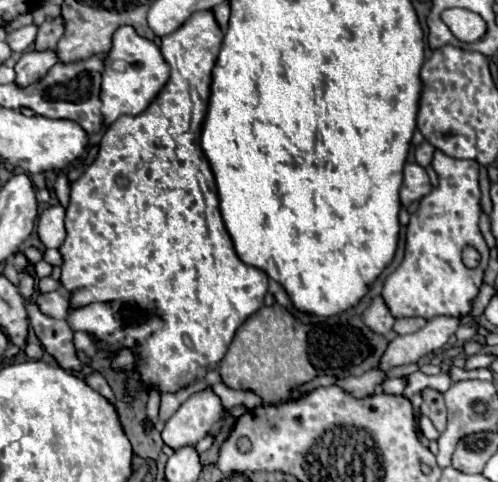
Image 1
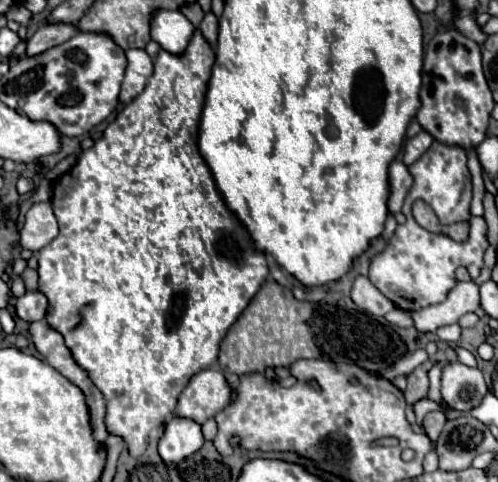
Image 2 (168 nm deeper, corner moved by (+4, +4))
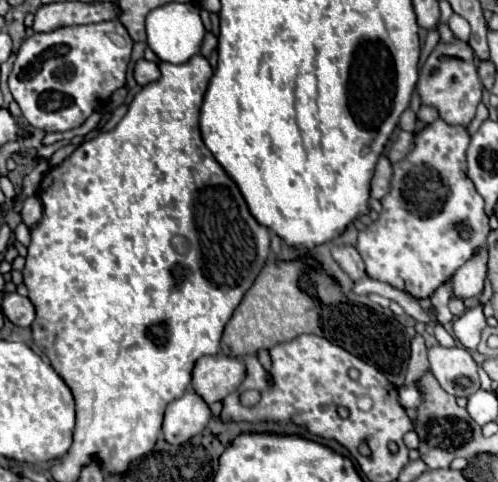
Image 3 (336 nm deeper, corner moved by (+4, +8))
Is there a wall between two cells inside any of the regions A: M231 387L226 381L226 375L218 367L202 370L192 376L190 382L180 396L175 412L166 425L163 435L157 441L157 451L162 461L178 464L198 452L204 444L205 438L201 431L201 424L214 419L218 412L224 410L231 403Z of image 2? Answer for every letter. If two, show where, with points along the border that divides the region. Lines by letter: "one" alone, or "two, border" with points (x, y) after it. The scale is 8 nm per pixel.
A: two, border (172, 416), (188, 417), (200, 425)

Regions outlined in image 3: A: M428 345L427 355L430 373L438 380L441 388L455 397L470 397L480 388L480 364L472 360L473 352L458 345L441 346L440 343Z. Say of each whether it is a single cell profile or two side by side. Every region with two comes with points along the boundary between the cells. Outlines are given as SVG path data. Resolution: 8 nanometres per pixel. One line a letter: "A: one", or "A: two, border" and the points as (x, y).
A: one

